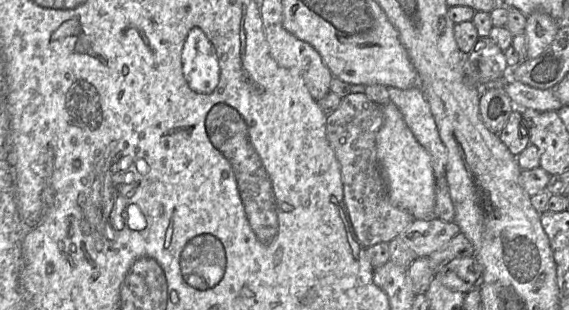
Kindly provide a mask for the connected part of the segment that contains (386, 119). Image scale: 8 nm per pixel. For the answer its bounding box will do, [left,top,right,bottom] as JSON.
[376,101,436,219]

